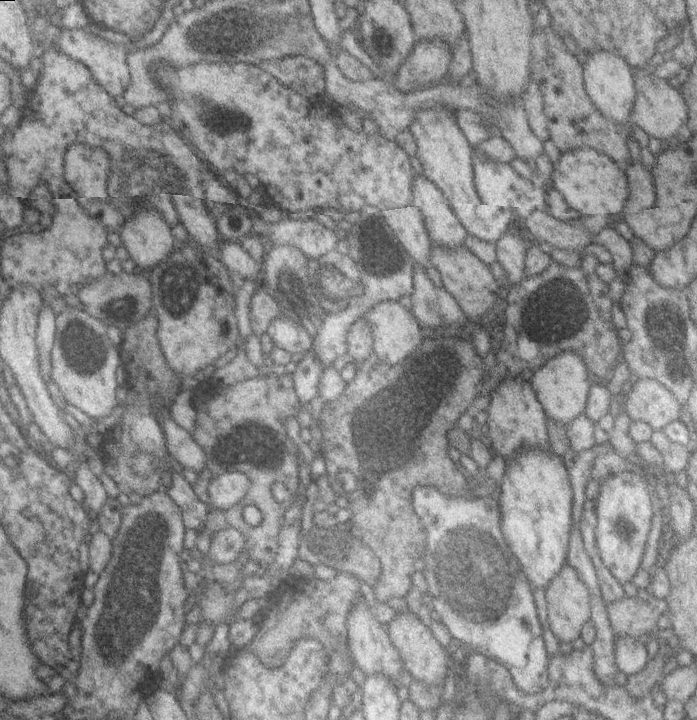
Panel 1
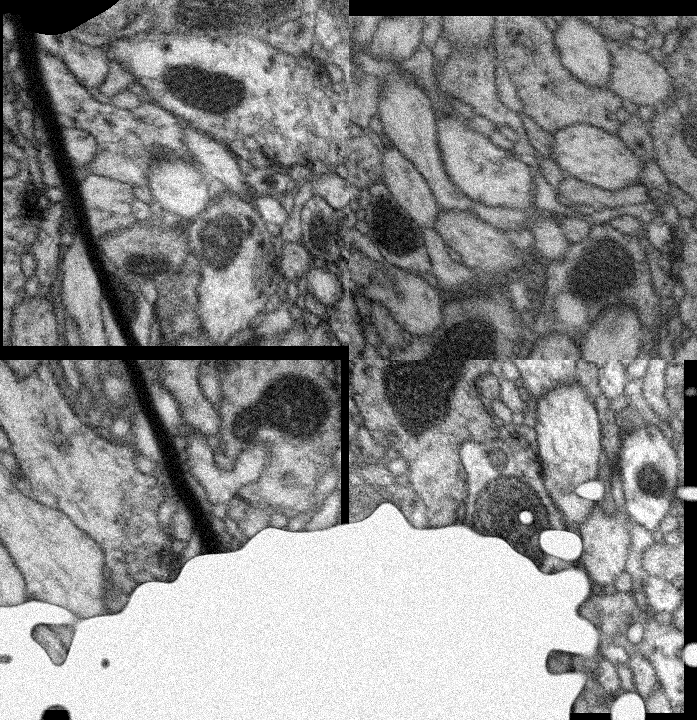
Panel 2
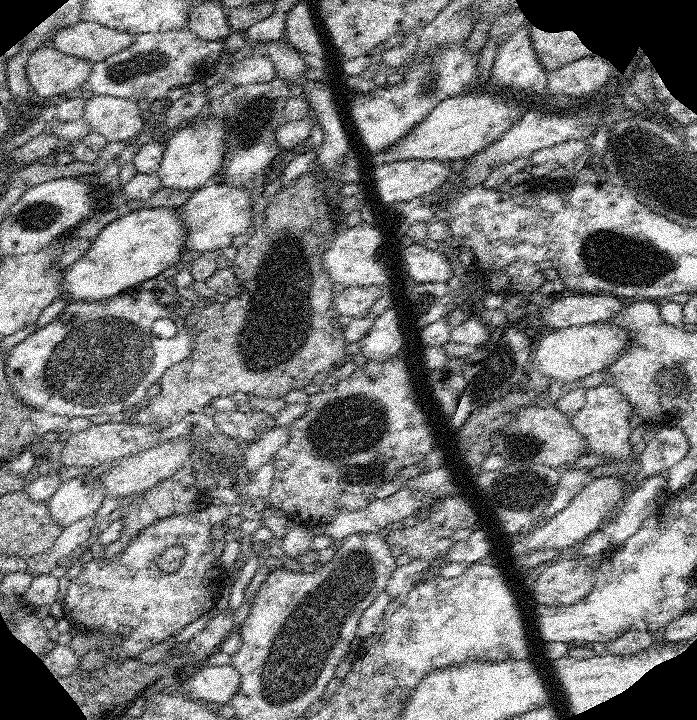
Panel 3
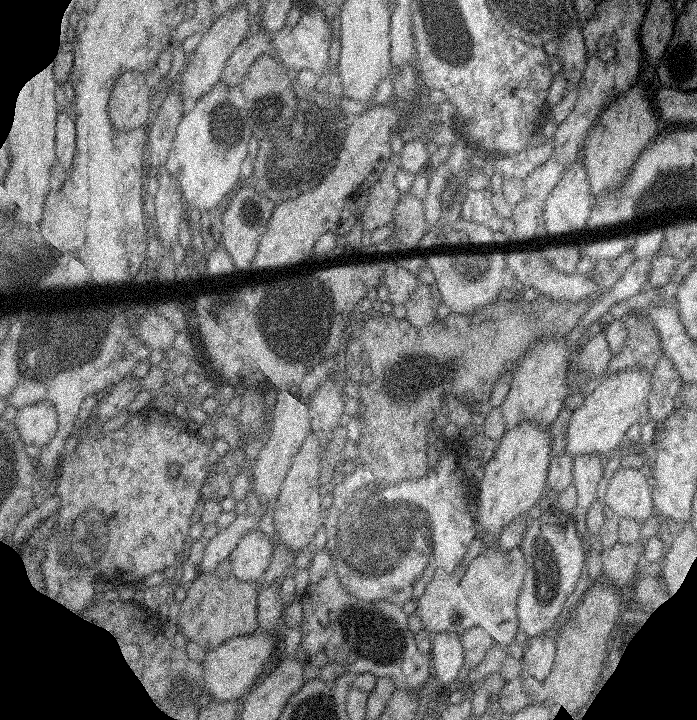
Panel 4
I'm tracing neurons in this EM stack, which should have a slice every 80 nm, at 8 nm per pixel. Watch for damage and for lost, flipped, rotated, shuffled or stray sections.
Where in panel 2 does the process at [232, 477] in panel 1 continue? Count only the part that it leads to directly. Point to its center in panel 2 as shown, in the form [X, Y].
[220, 487]

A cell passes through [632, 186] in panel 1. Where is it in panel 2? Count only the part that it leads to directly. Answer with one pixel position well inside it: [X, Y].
[634, 132]

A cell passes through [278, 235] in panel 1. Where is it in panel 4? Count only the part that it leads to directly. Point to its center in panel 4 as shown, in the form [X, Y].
[477, 207]

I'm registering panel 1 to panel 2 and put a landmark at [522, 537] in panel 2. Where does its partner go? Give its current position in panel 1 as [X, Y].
[484, 584]

